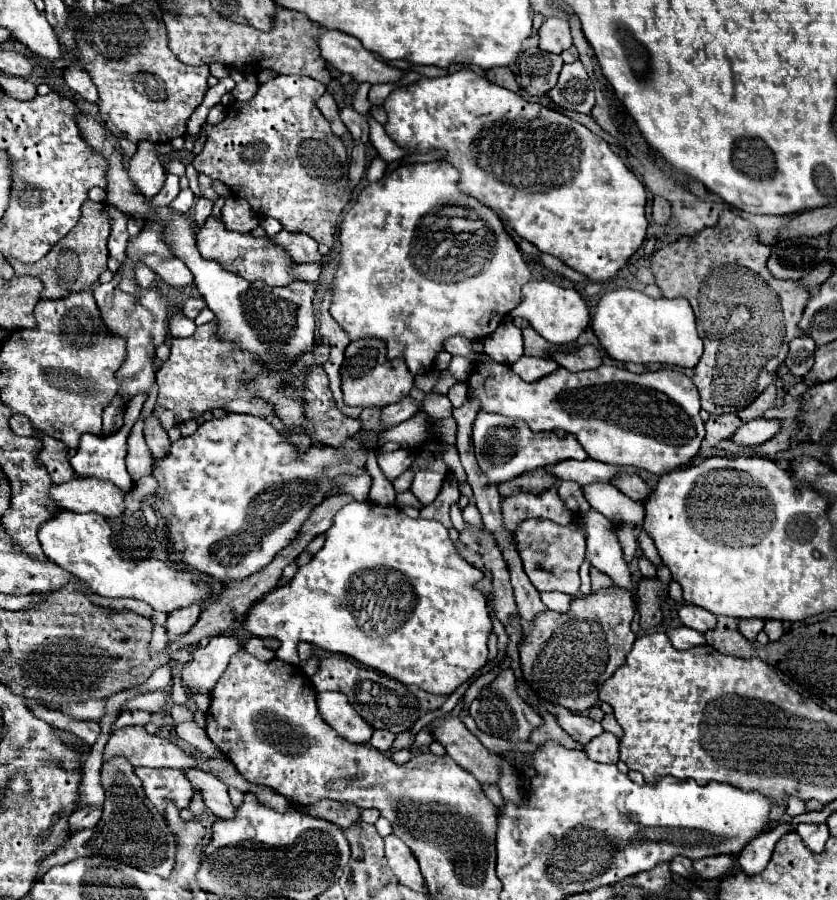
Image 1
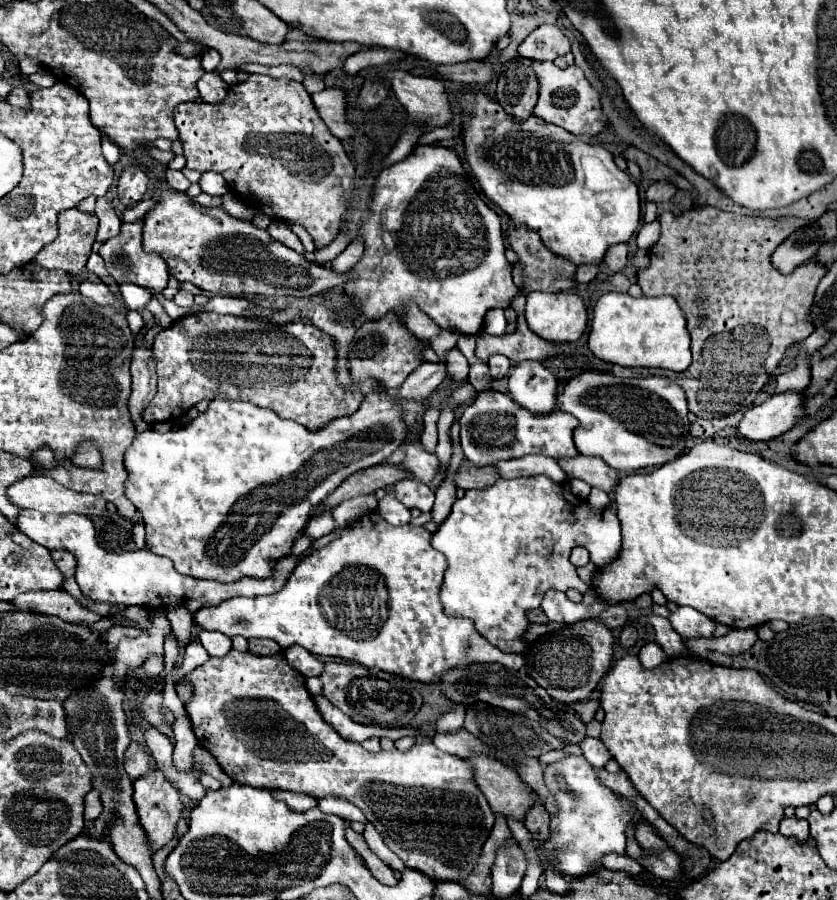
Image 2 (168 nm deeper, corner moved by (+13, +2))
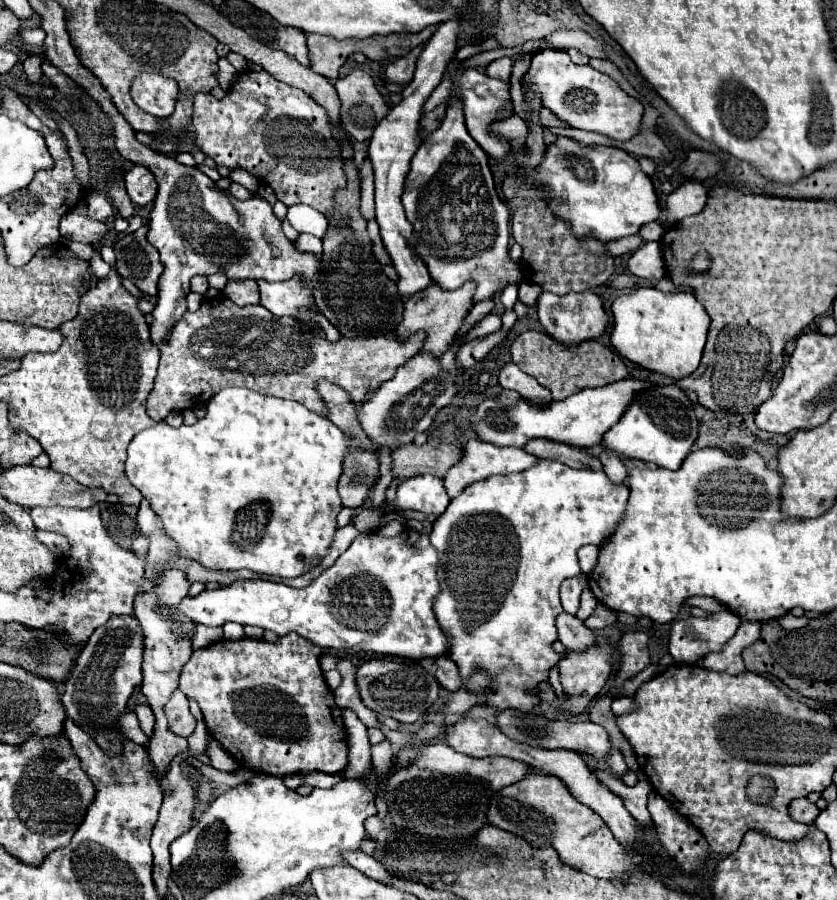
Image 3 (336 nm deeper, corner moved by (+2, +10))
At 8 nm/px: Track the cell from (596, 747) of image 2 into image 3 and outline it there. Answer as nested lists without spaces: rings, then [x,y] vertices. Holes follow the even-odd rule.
[[[611,750],[611,756],[609,756],[609,760],[607,760],[607,764],[609,764],[609,768],[617,774],[617,776],[623,776],[625,772],[627,772],[627,764],[625,764],[625,760],[623,760],[623,756],[619,754],[619,750]]]

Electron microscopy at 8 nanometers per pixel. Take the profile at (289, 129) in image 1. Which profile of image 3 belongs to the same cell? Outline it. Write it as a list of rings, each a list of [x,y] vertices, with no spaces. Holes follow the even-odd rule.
[[[247,70],[241,74],[221,100],[213,98],[211,94],[195,94],[193,124],[197,130],[197,146],[205,152],[205,156],[211,156],[217,166],[225,166],[229,170],[243,168],[251,172],[269,184],[285,206],[307,204],[321,214],[327,214],[333,206],[333,192],[345,186],[341,148],[333,136],[333,126],[327,118],[327,112],[317,106],[317,102],[311,100],[303,90],[275,80],[265,70]]]

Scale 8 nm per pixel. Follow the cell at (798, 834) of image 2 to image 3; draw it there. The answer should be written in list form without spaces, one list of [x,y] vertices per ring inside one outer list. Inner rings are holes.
[[[795,798],[791,804],[789,804],[789,816],[795,820],[795,822],[803,822],[803,824],[813,824],[813,820],[817,818],[819,814],[819,808],[809,802],[807,798]]]

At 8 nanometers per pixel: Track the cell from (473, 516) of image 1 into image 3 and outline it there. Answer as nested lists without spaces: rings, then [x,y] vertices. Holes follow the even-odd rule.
[[[471,438],[465,448],[463,448],[463,462],[457,462],[451,470],[447,470],[447,474],[443,476],[443,484],[445,490],[449,494],[449,498],[459,496],[469,484],[477,482],[477,480],[485,480],[493,474],[513,474],[513,472],[521,472],[527,470],[529,466],[537,464],[539,458],[527,454],[525,450],[511,450],[511,446],[491,446],[489,442],[479,442],[477,438]]]

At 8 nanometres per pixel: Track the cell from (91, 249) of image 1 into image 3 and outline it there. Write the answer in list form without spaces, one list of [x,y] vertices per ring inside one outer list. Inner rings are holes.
[[[69,212],[63,216],[63,222],[61,222],[61,236],[83,242],[83,244],[99,242],[105,232],[107,232],[105,222],[91,220],[87,214],[79,216],[75,212]]]

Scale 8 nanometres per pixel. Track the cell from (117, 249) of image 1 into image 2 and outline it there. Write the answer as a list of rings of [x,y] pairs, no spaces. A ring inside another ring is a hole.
[[[106,197],[97,198],[94,214],[96,214],[98,220],[100,220],[98,234],[96,234],[96,240],[98,240],[98,242],[106,242],[106,240],[114,238],[116,234],[120,234],[120,224],[122,224],[122,220],[116,216],[112,204]]]

